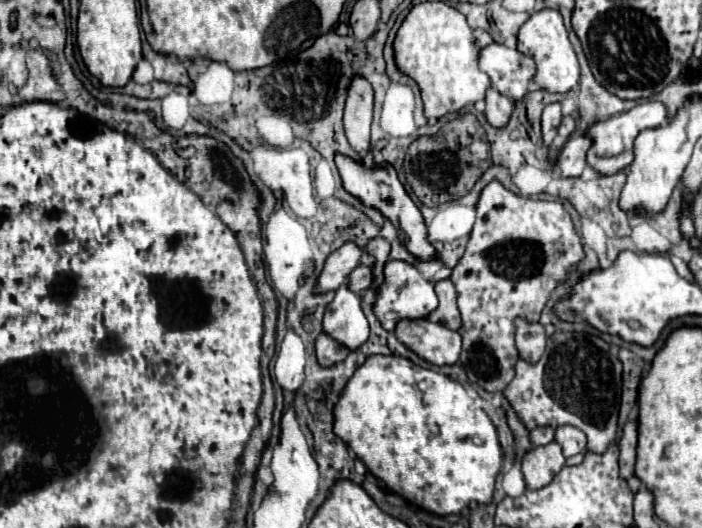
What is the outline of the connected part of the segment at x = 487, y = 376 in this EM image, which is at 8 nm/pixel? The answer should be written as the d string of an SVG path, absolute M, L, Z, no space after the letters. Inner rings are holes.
M492 181L482 189L470 241L450 275L450 281L458 293L458 309L462 313L462 327L458 329L462 335L460 363L472 383L490 393L502 393L506 389L506 385L514 379L514 365L518 361L518 351L514 345L514 319L522 317L528 323L538 321L552 289L570 277L570 267L582 257L584 251L580 237L574 231L568 211L560 203L520 197L504 189L498 181Z

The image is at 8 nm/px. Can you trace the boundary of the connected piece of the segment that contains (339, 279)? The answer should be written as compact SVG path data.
M346 243L336 249L324 263L324 269L314 285L314 295L336 291L340 285L344 285L348 273L358 265L362 253L364 249L356 247L354 243Z

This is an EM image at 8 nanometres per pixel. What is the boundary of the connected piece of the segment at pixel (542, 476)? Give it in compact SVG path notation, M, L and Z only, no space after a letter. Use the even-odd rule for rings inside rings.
M552 441L542 447L530 449L522 457L522 475L526 481L526 489L540 489L548 485L554 475L564 467L566 459L562 455L562 447Z

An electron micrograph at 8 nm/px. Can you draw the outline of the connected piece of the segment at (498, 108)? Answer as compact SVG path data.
M492 87L486 91L486 99L484 101L486 101L484 115L486 115L488 123L496 125L496 127L506 125L508 117L512 115L512 105L514 103L508 97L504 97L502 93L498 93L496 89L492 89Z

